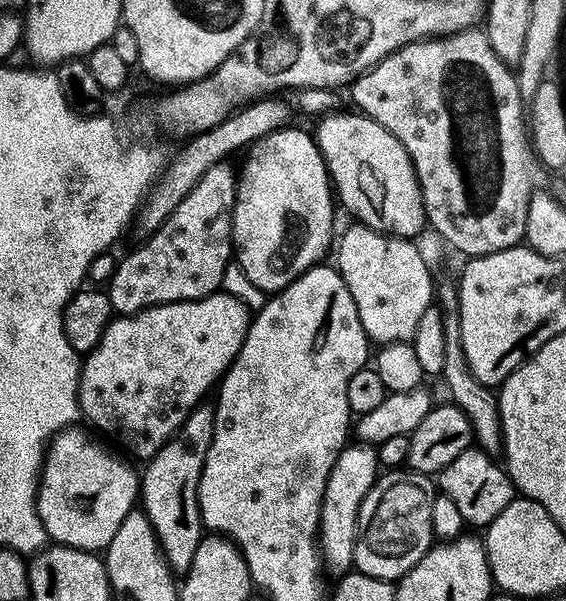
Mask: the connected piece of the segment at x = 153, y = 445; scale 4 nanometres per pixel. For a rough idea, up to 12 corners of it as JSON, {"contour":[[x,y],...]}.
{"contour":[[220,289],[112,318],[79,410],[152,459],[252,312]]}

